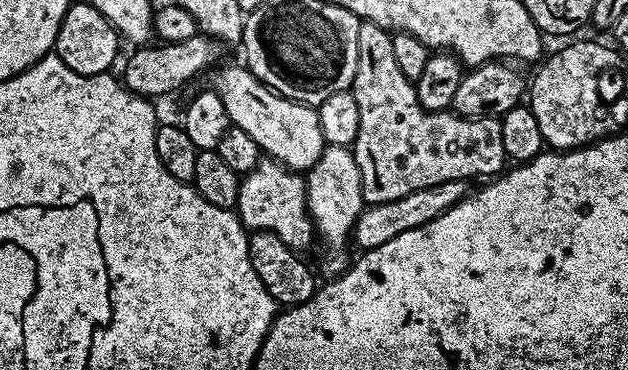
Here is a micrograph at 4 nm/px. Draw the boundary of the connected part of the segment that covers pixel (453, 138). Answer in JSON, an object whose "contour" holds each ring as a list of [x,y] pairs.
{"contour":[[[368,20],[357,30],[357,74],[349,91],[357,98],[357,110],[361,114],[361,126],[357,126],[357,138],[353,151],[357,158],[357,170],[361,170],[363,198],[368,205],[393,202],[413,194],[413,190],[425,190],[425,186],[437,186],[437,182],[454,180],[470,181],[471,176],[491,178],[502,173],[507,155],[501,142],[501,126],[494,116],[480,120],[466,120],[454,111],[426,112],[417,102],[415,85],[401,74],[393,59],[392,33]]]}

